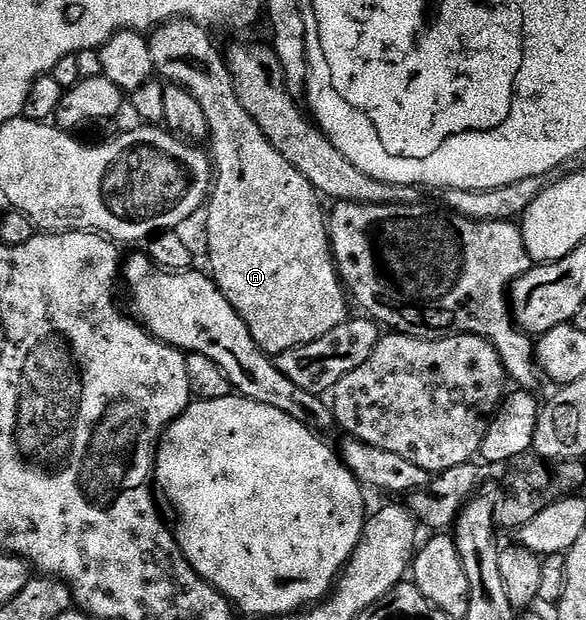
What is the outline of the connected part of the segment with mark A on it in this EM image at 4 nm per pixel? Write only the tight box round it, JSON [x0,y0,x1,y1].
[148,19,347,357]

